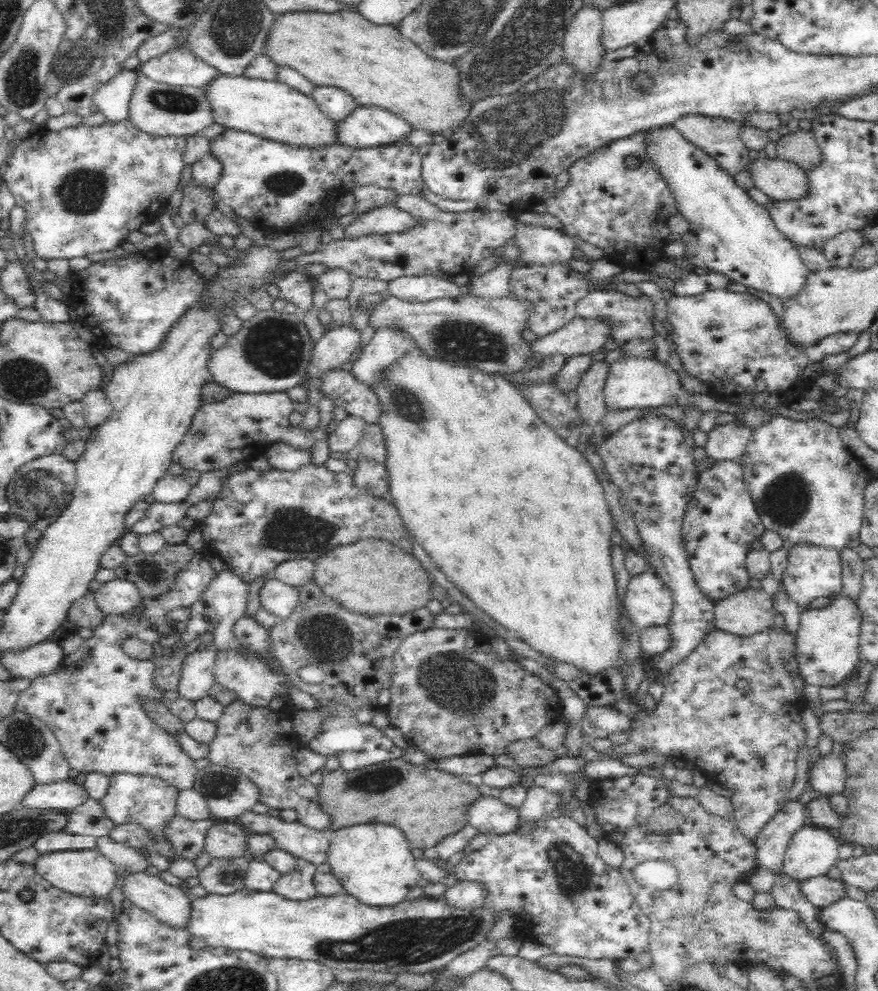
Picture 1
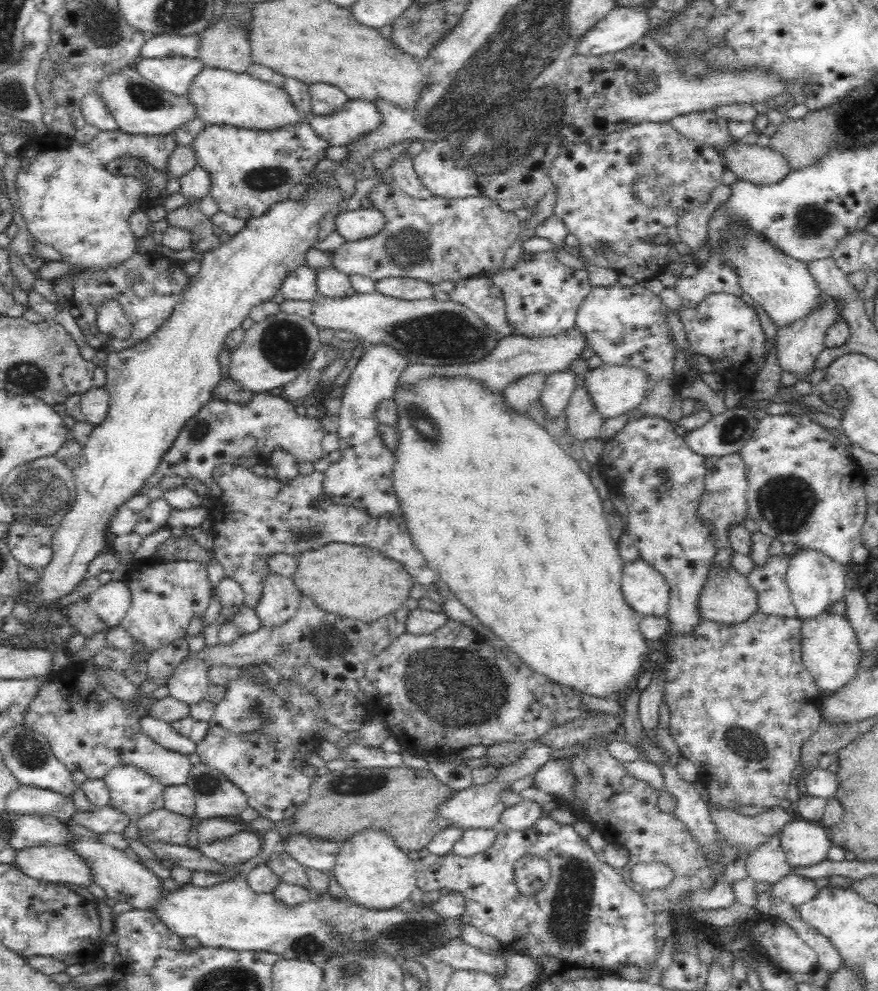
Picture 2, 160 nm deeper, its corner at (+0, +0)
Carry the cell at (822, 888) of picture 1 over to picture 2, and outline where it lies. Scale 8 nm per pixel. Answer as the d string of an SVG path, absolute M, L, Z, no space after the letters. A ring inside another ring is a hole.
M790 874L779 882L771 884L768 893L771 899L782 899L784 902L793 903L796 907L798 904L812 900L818 894L818 890L814 880Z

